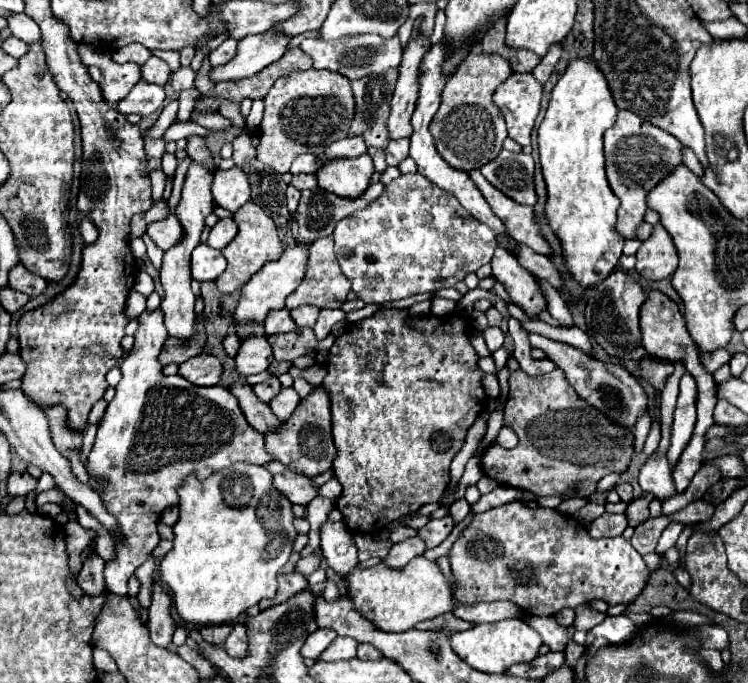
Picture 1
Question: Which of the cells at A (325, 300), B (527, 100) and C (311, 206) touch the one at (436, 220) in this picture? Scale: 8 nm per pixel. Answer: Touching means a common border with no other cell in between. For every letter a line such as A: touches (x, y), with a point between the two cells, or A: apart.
A: touches (338, 263)
B: apart
C: touches (358, 210)

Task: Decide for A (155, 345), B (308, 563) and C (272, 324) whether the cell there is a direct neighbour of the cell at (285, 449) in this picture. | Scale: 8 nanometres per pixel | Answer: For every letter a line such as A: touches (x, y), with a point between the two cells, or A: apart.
A: touches (264, 448)
B: apart
C: apart

